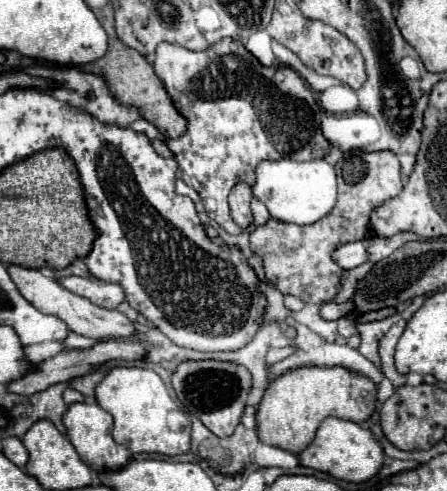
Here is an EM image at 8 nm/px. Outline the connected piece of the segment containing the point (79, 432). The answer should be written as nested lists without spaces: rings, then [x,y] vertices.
[[[96,401],[94,403],[72,403],[68,405],[62,423],[68,431],[70,443],[82,455],[82,459],[94,469],[94,471],[108,471],[108,469],[120,469],[128,463],[130,451],[124,445],[118,445],[112,439],[112,415],[104,411]]]

